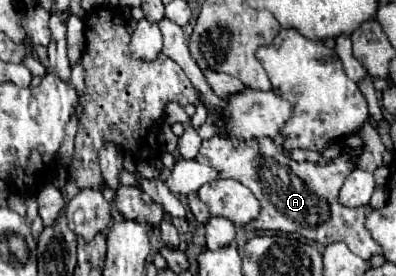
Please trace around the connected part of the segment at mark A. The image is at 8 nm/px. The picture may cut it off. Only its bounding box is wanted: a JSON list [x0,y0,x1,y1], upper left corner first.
[159,18,379,260]

